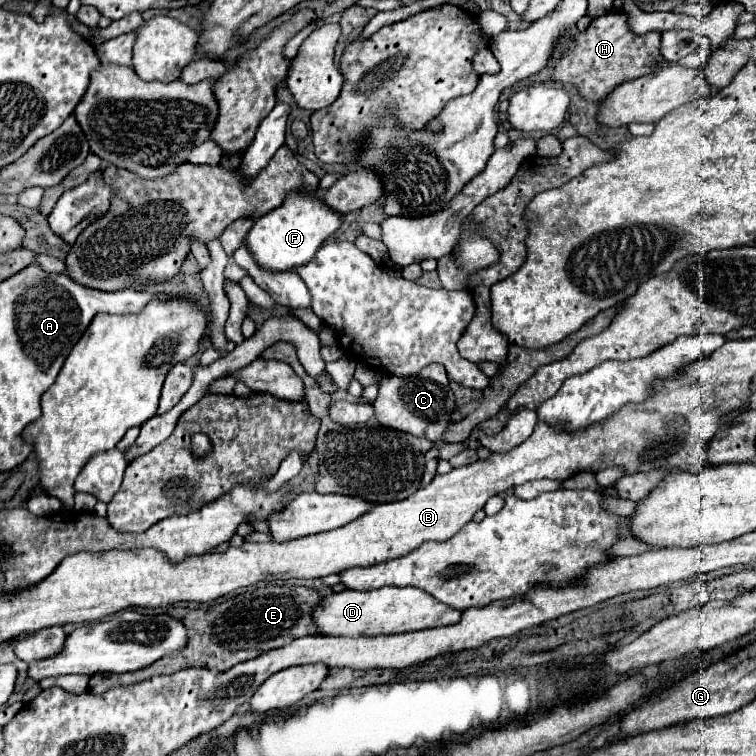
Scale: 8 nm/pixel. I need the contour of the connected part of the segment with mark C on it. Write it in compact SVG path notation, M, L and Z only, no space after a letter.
M429 364L421 374L409 378L397 378L385 374L379 382L379 394L373 402L377 420L393 430L401 430L405 434L413 434L417 438L427 438L429 442L439 444L443 432L449 424L453 424L453 410L457 408L455 396L449 388L449 380L445 368L441 364Z

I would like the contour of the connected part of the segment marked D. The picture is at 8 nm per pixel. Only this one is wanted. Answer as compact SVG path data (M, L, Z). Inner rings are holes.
M379 588L371 592L343 590L331 594L323 604L313 610L313 620L325 636L379 636L379 634L401 634L413 630L427 630L439 626L451 626L461 620L461 612L437 602L431 594L407 588Z

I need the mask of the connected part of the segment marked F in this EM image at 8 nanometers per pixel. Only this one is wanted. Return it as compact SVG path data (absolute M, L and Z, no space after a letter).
M289 194L285 204L261 216L249 230L245 244L263 270L283 272L309 264L319 246L341 226L341 216L319 202L317 194Z

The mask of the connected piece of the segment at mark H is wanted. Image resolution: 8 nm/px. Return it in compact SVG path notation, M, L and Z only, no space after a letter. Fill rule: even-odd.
M613 10L605 16L595 18L589 24L589 28L577 36L575 48L571 48L569 54L557 62L551 80L569 82L577 86L579 94L585 100L599 102L607 98L611 90L615 90L615 86L645 76L653 70L653 66L661 60L659 40L661 40L659 32L651 32L645 36L633 34L627 26L625 12Z

